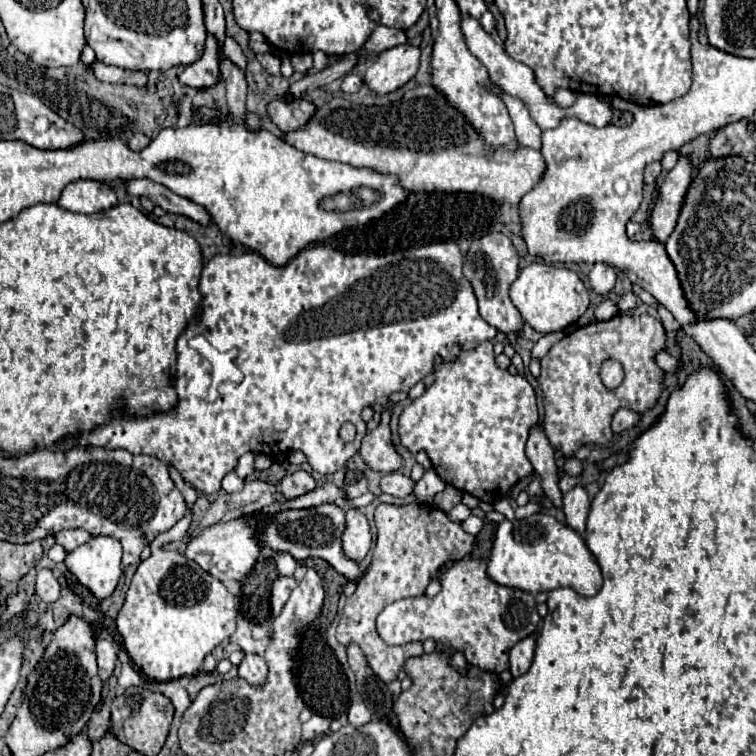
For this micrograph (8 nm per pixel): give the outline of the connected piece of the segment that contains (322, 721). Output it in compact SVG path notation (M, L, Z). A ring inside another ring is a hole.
M313 714L311 720L303 724L303 740L315 740L327 732L329 732L329 720L319 714Z

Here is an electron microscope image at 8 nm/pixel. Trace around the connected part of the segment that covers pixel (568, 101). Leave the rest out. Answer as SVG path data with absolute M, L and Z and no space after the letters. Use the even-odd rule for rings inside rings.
M557 90L555 96L553 96L553 100L555 100L561 108L567 108L567 106L571 106L571 104L575 102L575 92L571 92L571 90Z

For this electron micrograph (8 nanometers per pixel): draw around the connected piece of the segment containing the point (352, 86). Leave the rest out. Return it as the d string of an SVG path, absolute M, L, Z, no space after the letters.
M347 74L341 82L341 90L343 92L357 92L361 86L361 78L357 74Z

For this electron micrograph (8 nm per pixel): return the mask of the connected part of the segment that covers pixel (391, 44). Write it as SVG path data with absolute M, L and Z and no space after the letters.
M377 26L375 32L371 34L369 42L365 44L365 50L371 52L383 52L389 48L395 48L399 44L405 44L405 32L403 30L395 30L395 28L385 28L385 26Z

